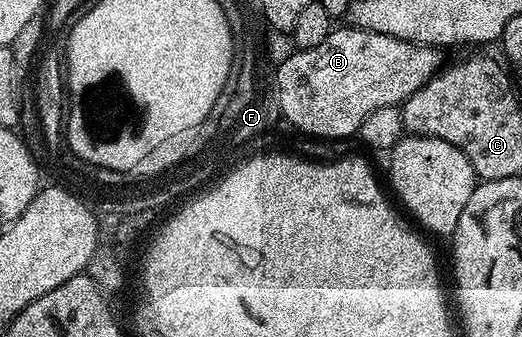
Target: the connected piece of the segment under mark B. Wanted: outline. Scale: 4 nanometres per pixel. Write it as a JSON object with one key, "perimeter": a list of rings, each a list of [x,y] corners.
{"perimeter":[[[347,26],[333,29],[322,45],[294,50],[276,68],[274,92],[284,114],[283,122],[290,124],[296,119],[305,136],[353,138],[370,113],[387,106],[400,107],[442,66],[441,52],[435,47]]]}

